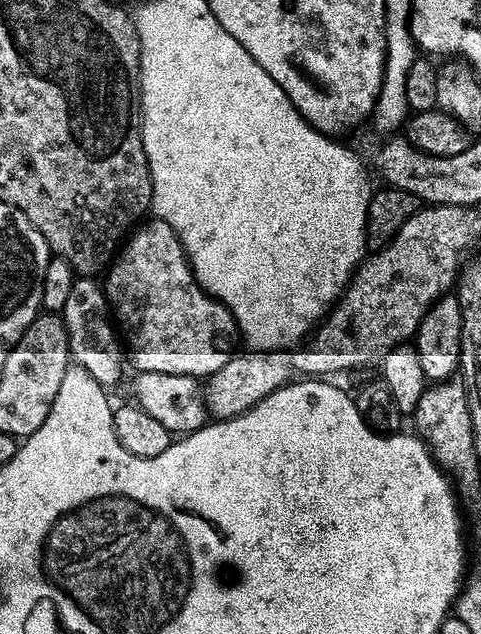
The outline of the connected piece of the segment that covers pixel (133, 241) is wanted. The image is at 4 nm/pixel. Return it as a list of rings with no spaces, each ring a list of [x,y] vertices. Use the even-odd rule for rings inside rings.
[[[149,218],[127,236],[126,242],[107,268],[107,275],[108,302],[114,312],[115,322],[126,340],[131,362],[132,359],[136,362],[137,372],[153,371],[207,377],[218,373],[218,369],[222,369],[222,365],[226,365],[226,361],[230,361],[237,354],[238,328],[234,317],[201,287],[188,265],[188,255],[180,244],[179,237],[161,219]]]

